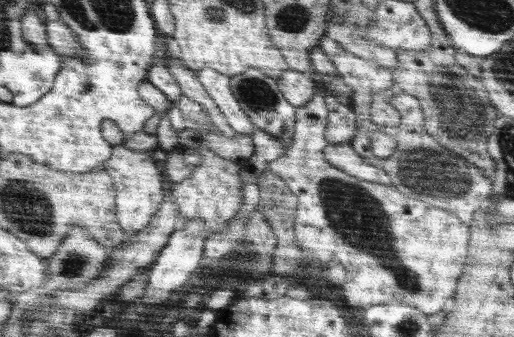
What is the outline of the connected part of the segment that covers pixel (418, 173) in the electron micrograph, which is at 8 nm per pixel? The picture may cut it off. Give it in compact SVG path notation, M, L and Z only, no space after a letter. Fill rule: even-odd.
M369 93L351 96L351 108L355 111L356 121L359 123L360 131L356 133L355 139L350 143L365 161L385 170L392 178L391 183L401 193L409 197L420 199L432 206L448 210L456 214L461 221L470 224L475 219L476 209L490 197L493 179L482 174L482 171L458 156L455 152L442 147L438 141L427 135L423 129L423 115L420 103L411 95L399 94L388 101L395 109L397 122L393 127L378 126L373 123L370 116L372 101L369 101ZM379 131L389 135L397 142L395 151L389 157L380 158L374 155L370 145L370 133Z

